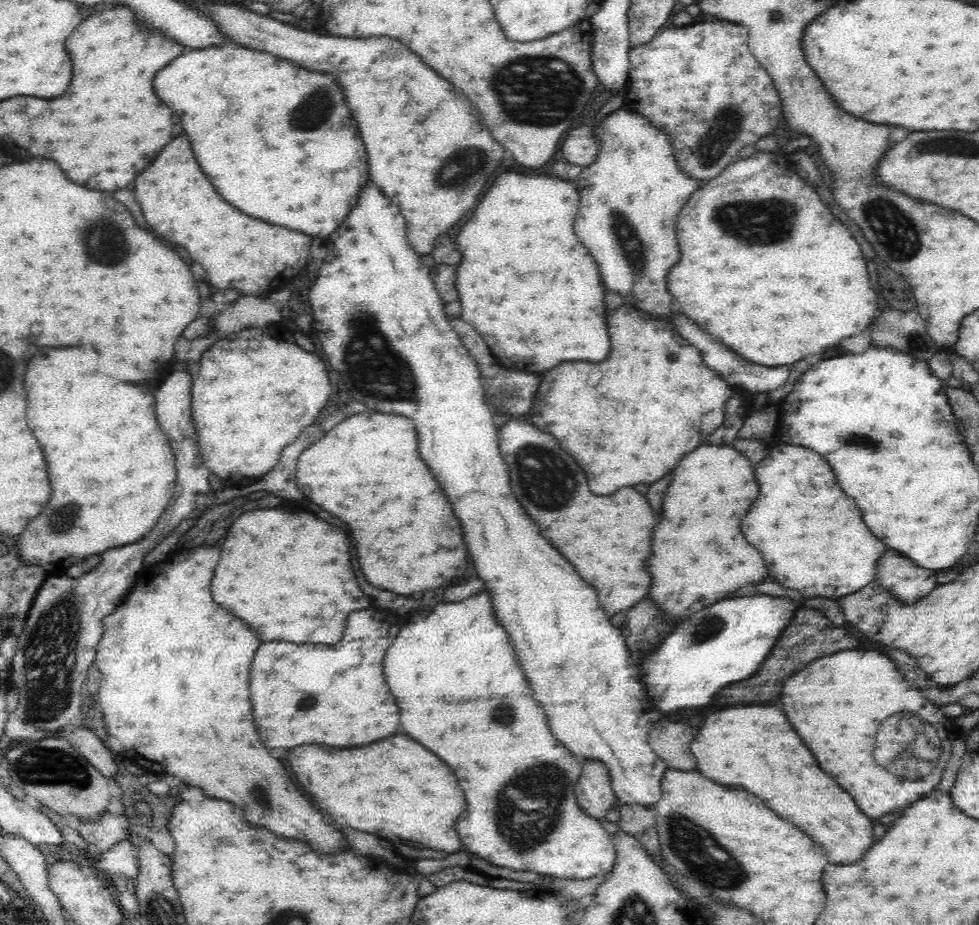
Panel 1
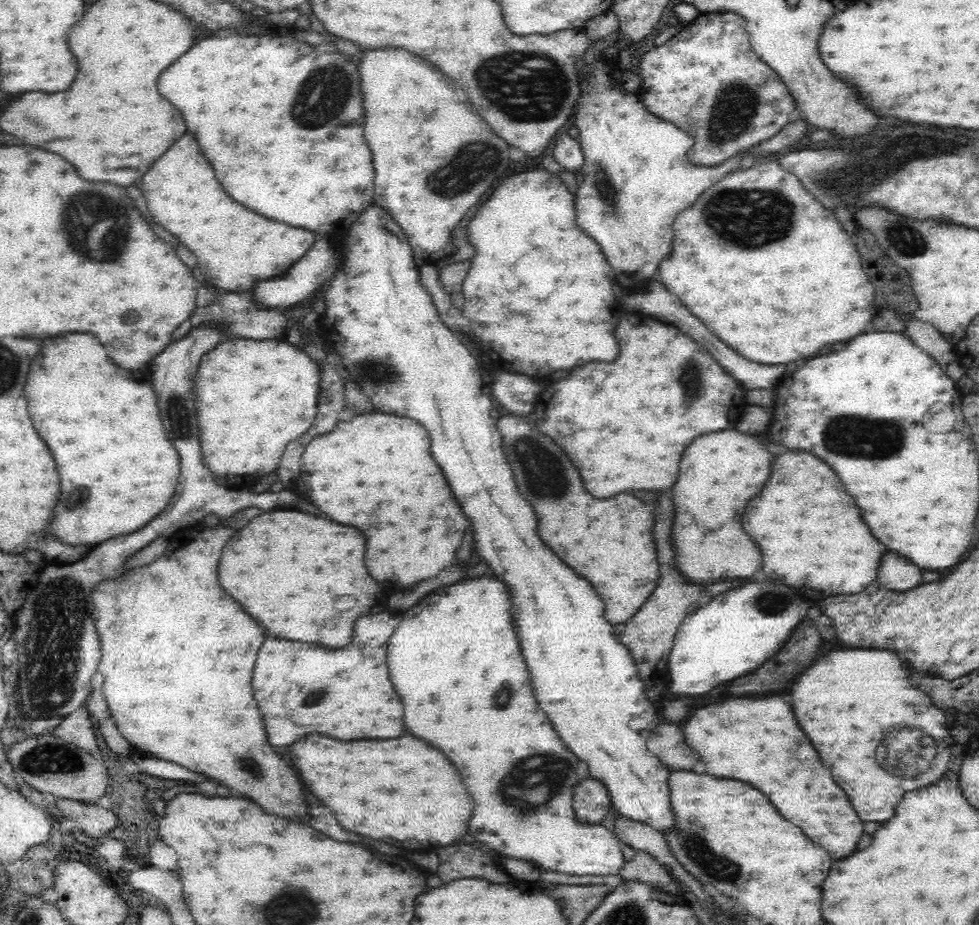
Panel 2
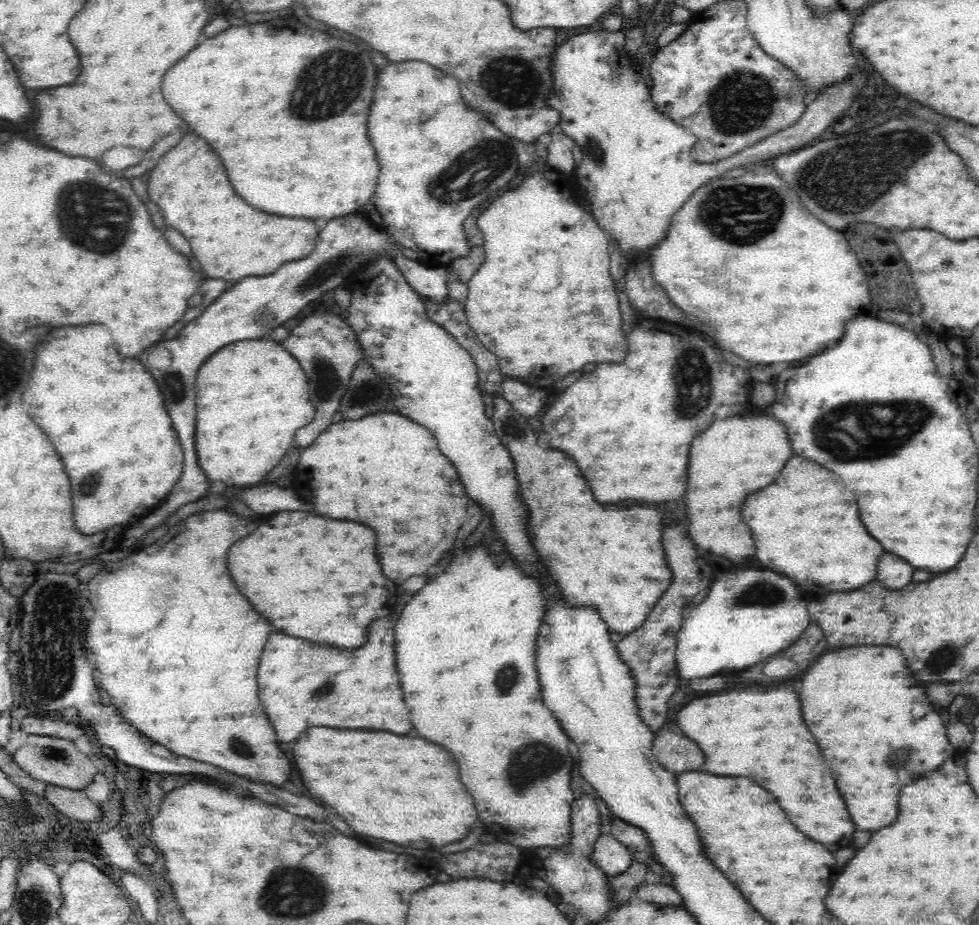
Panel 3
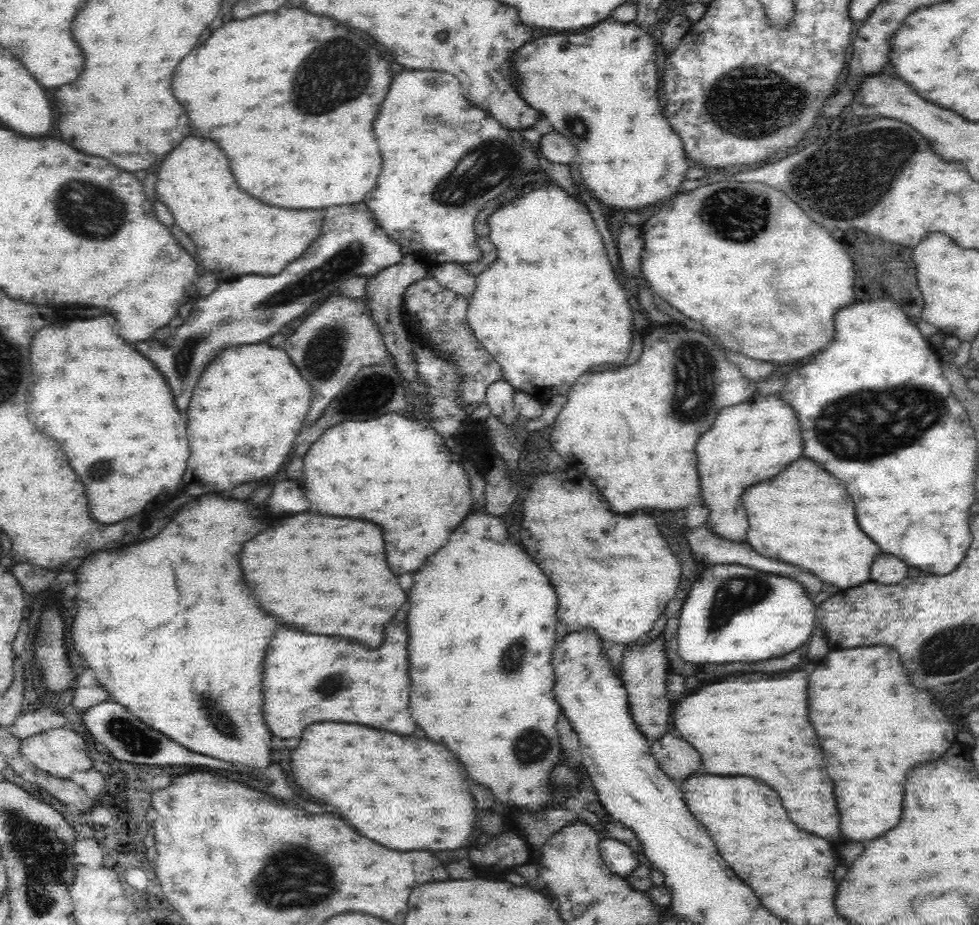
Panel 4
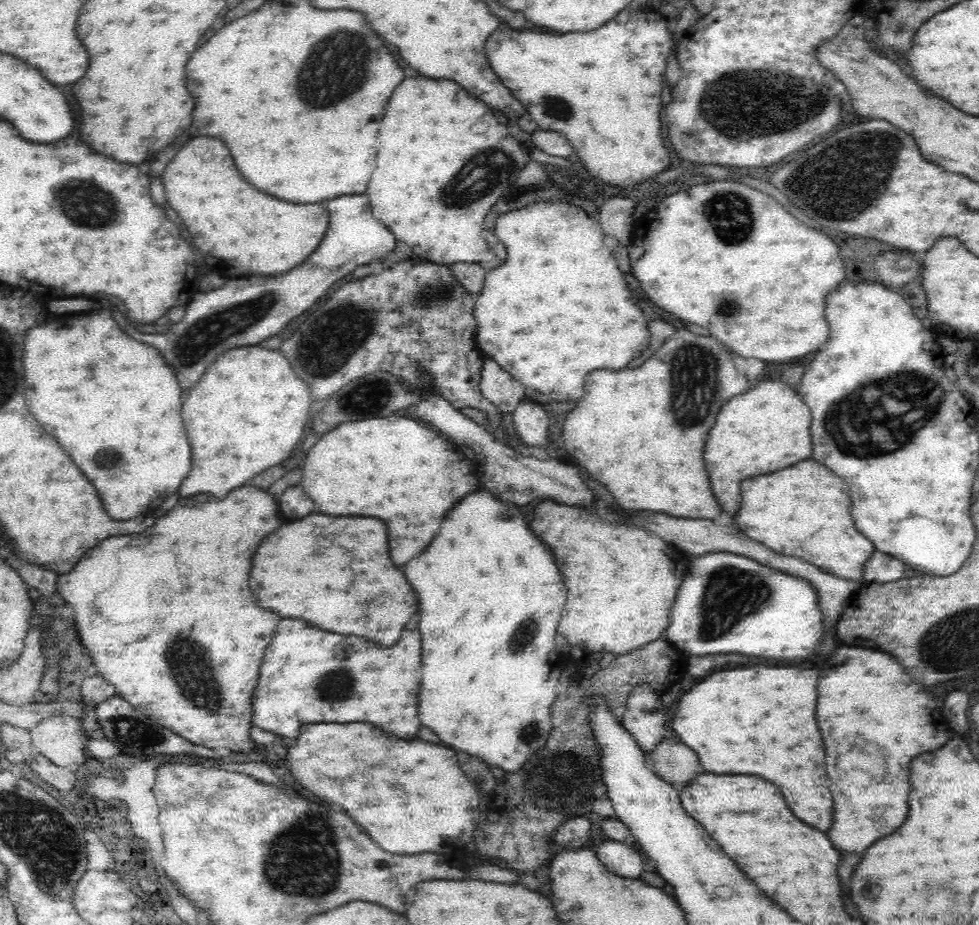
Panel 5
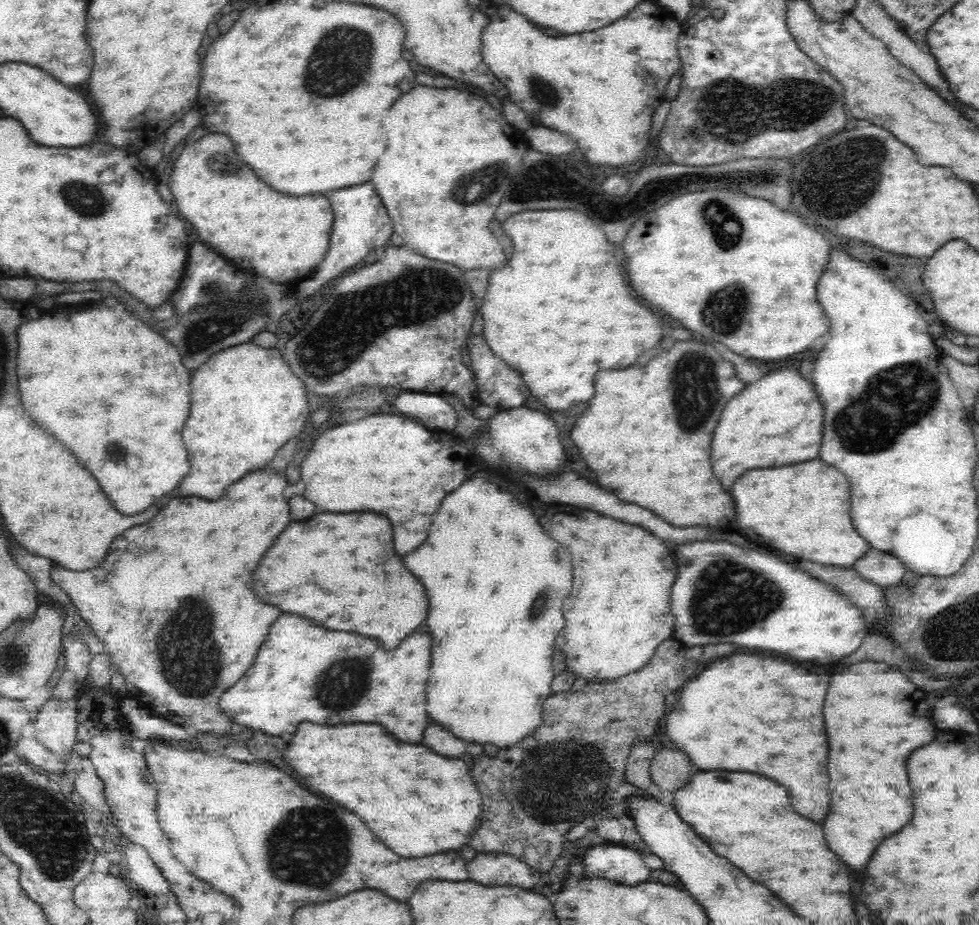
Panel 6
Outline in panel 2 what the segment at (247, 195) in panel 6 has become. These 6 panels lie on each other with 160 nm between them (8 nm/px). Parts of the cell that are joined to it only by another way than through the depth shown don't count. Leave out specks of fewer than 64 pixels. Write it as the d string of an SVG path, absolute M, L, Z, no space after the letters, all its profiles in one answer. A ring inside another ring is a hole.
M192 134L182 136L156 160L138 186L146 196L150 216L194 252L212 286L230 292L248 292L258 280L286 272L314 244L314 232L266 220L230 200Z

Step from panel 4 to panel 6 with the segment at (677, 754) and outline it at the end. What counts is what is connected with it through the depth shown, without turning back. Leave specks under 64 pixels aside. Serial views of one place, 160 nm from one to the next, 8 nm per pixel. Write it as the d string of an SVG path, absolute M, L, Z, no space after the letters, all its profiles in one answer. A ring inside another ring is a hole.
M658 748L650 762L650 779L662 790L674 792L688 782L690 774L692 774L690 765L688 757L682 751Z

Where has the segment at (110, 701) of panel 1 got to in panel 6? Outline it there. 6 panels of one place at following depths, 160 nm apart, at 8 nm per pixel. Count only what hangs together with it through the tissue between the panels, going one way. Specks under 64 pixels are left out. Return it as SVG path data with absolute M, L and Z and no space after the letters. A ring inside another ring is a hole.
M256 470L256 472L248 472L242 480L236 480L234 484L230 484L230 488L226 488L224 496L220 500L208 502L208 500L200 500L194 496L186 496L186 498L174 498L166 504L166 508L162 508L162 512L158 516L154 516L154 520L140 524L136 528L126 530L120 538L136 538L136 550L132 546L132 542L120 540L120 568L116 566L116 562L100 563L96 568L85 571L71 571L69 568L53 564L51 577L60 588L71 598L71 602L76 608L76 613L83 626L89 631L96 633L96 638L100 642L104 642L105 652L109 654L110 662L115 666L120 673L124 675L126 684L128 685L128 695L142 703L145 707L149 707L162 718L178 724L178 726L194 726L192 730L196 732L204 730L204 732L214 732L214 734L226 734L228 728L232 726L232 722L220 712L218 702L220 694L232 686L242 674L244 670L252 664L260 644L264 642L264 636L268 634L272 622L278 618L280 610L274 606L266 606L260 604L258 598L254 596L254 592L250 590L252 586L252 572L256 570L260 558L268 552L270 544L274 544L274 540L284 532L284 528L290 524L290 510L288 510L288 502L284 498L284 490L288 486L286 476L272 472L272 470ZM152 618L152 636L150 636L150 628L148 628L148 636L144 636L144 626L148 626ZM166 646L166 676L164 676L164 660L162 660L162 650Z

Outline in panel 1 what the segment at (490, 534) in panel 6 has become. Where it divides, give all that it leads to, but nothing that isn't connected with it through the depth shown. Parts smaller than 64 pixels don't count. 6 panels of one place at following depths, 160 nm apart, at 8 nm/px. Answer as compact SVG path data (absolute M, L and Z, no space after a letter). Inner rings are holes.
M480 592L472 598L466 598L462 602L444 602L444 604L436 604L434 612L428 616L424 616L422 620L416 622L408 622L396 636L394 644L390 644L386 658L384 658L384 674L386 674L386 682L390 686L390 692L396 696L396 704L400 708L400 724L402 730L418 740L424 748L432 750L442 762L446 762L454 774L458 776L460 786L464 788L466 794L466 810L460 814L456 830L462 838L462 844L468 852L476 854L474 858L478 860L486 860L492 862L494 866L504 866L504 868L512 868L512 870L532 870L538 874L548 874L554 878L578 879L584 880L595 876L607 875L614 868L617 859L616 848L614 848L613 837L602 827L601 821L594 817L586 815L581 807L577 804L574 794L574 784L578 782L581 775L582 761L577 756L572 756L562 744L558 744L558 740L554 738L546 718L546 713L536 700L532 700L533 692L528 688L529 683L524 672L520 670L517 656L515 655L509 634L500 626L500 623L494 618L492 608L490 608L490 596L488 592ZM548 766L554 768L554 772L528 772L538 770Z

